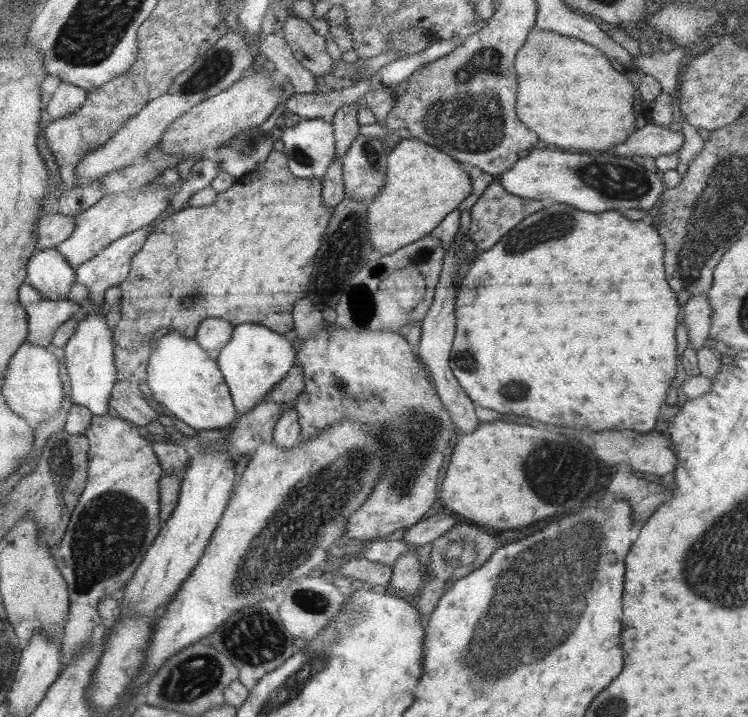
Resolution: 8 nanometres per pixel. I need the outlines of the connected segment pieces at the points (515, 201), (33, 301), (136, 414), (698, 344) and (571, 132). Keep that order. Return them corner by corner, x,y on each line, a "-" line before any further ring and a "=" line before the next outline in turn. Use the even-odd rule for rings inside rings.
499,175
486,187
482,196
474,203
471,211
471,227
469,228
472,241
476,245
475,252
466,261
468,267
483,250
488,250
496,245
504,234
507,234
527,216
540,212
543,209
542,201
533,198
514,196
500,184
=
25,283
19,288
19,302
27,315
29,336
26,341
42,347
51,345
56,329
82,310
82,304
71,302
68,296
50,301
=
114,383
109,406
114,415
143,430
152,420
163,421
163,419
152,406
148,405
142,391
140,391
140,385
=
694,295
682,308
684,322
692,343
693,350
698,351
705,345
711,344
709,332
711,329
711,309
707,296
=
532,28
526,38
514,59
517,76
516,112
518,118
531,131
534,130
542,142
568,150
607,151
610,146
624,142
637,129
633,105
634,85
626,75
610,65
607,54
583,40
544,29

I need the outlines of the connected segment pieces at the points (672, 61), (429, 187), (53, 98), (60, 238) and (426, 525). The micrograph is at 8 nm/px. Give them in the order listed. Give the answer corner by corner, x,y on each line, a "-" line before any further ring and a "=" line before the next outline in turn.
679,45
670,52
654,52
654,54
640,53
631,56
633,66
637,66
643,75
654,76
662,86
662,90
670,93
674,100
679,97
678,93
678,70
682,64
682,58
686,58
686,48
=
402,139
387,156
385,184
367,208
368,240
376,255
393,254
396,250
430,235
447,214
456,210
472,192
466,167
449,154
438,150
438,147
426,144
420,139
=
61,82
54,94
46,98
44,105
50,118
58,120
76,112
84,104
87,95
88,91
83,88
=
60,213
42,214
37,222
37,251
55,248
64,243
75,229
75,216
64,216
=
439,512
435,516
409,526
402,540
414,546
422,546
428,544
428,542
433,543
434,540
456,523
456,520
451,515

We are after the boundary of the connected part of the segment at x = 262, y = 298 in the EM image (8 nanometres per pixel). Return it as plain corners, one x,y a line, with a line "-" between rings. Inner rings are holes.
276,146
274,150
268,155
268,158
257,168
257,171
251,177
244,177
236,179
232,186
225,192
217,194
214,204
202,207
186,207
181,211
178,211
172,216
168,216
165,220
153,223
148,236
148,240
144,242
142,249
138,250
134,256
132,256
131,268
126,279
119,284
121,290
121,302
122,302
122,314
121,319
115,326
113,331
113,345
115,346
115,352
120,352
126,356
130,356
130,364
134,364
136,360
140,360
140,342
144,344
142,348
142,354
144,354
144,362
149,360
151,355
151,343
154,338
154,332
156,329
167,328
169,330
176,330
180,334
186,336
186,338
194,338
196,328
206,318
206,316
216,316
216,318
224,318
224,320
232,320
232,326
236,326
242,323
256,323
264,325
266,328
272,329
274,332
283,335
285,332
290,332
293,329
293,315
292,310
296,301
307,297
307,288
310,285
311,274
314,270
314,260
321,248
322,240
324,240
324,234
333,213
333,208
325,206
321,197
322,190
322,178
302,178
294,176
290,169
287,167
287,157
283,153
279,146
-
138,318
142,320
144,318
144,326
138,326

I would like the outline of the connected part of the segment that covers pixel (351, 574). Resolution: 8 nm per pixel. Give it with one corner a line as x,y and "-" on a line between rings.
363,556
342,563
339,568
339,574
342,577
353,578
357,583
369,583
378,586
388,586
392,572
392,566
370,562

